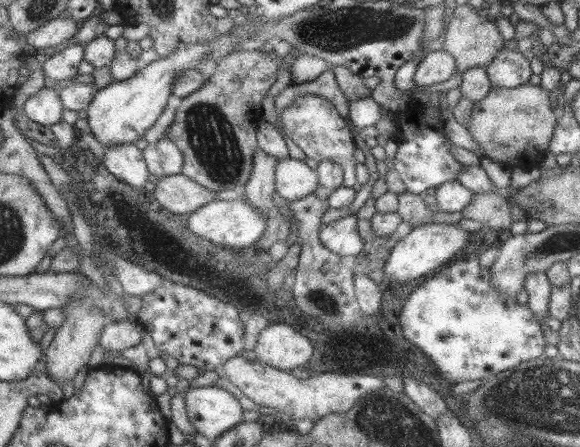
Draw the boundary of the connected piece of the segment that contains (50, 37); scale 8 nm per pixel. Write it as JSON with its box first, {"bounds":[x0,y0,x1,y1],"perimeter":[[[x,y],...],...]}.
{"bounds":[25,16,79,49],"perimeter":[[[57,16],[30,30],[25,35],[25,40],[34,49],[52,47],[70,39],[79,25],[67,16]]]}

